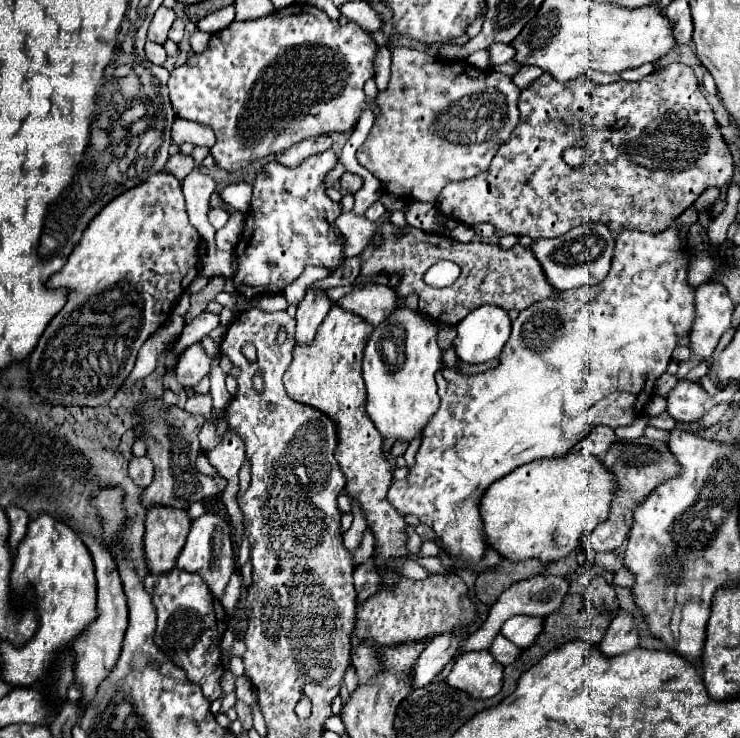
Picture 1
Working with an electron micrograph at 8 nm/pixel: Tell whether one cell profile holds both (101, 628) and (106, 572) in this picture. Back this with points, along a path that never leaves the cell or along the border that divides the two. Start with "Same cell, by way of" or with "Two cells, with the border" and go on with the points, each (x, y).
Same cell, by way of (110, 611)

